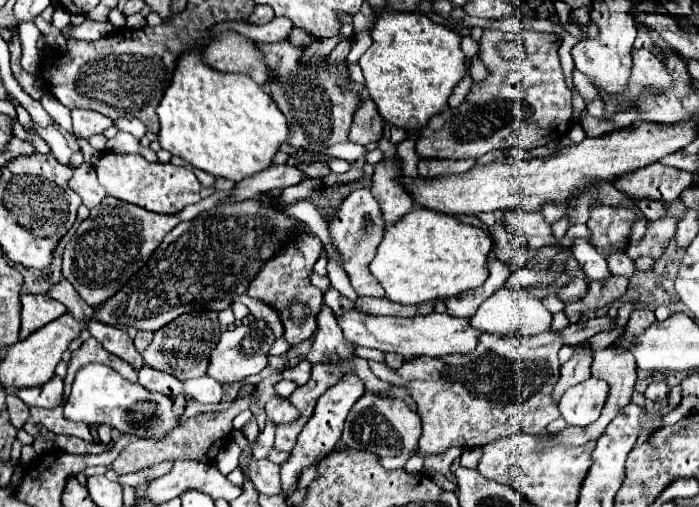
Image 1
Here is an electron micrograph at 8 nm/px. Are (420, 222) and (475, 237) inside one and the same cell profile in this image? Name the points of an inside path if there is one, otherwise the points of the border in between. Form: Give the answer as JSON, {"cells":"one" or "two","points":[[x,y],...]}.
{"cells":"one","points":[[430,221],[462,244]]}

